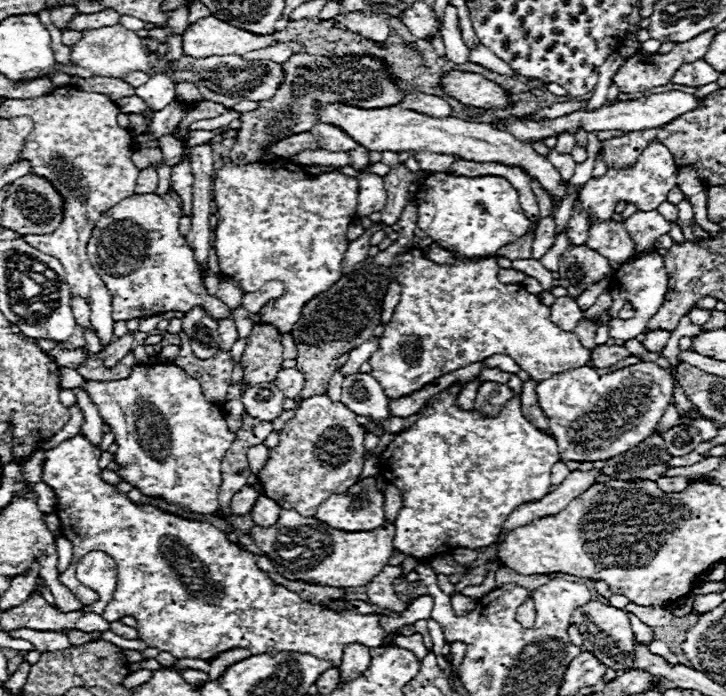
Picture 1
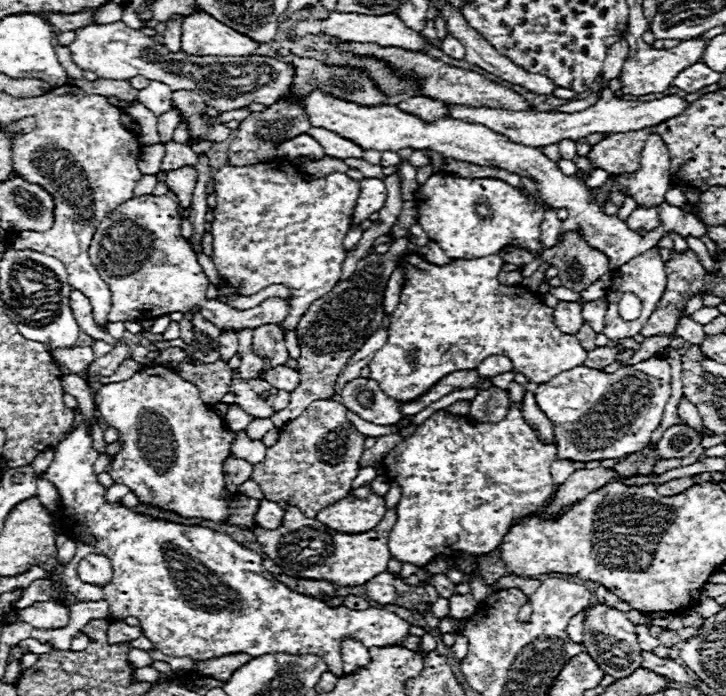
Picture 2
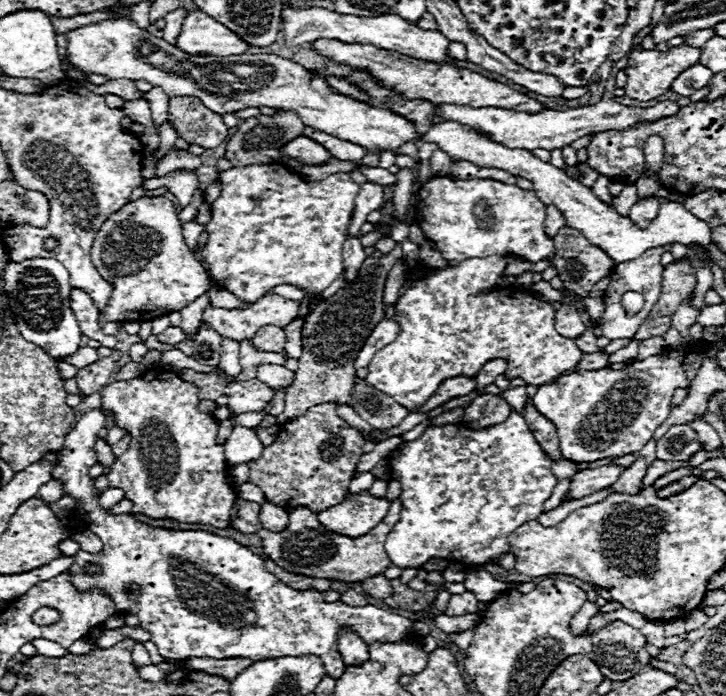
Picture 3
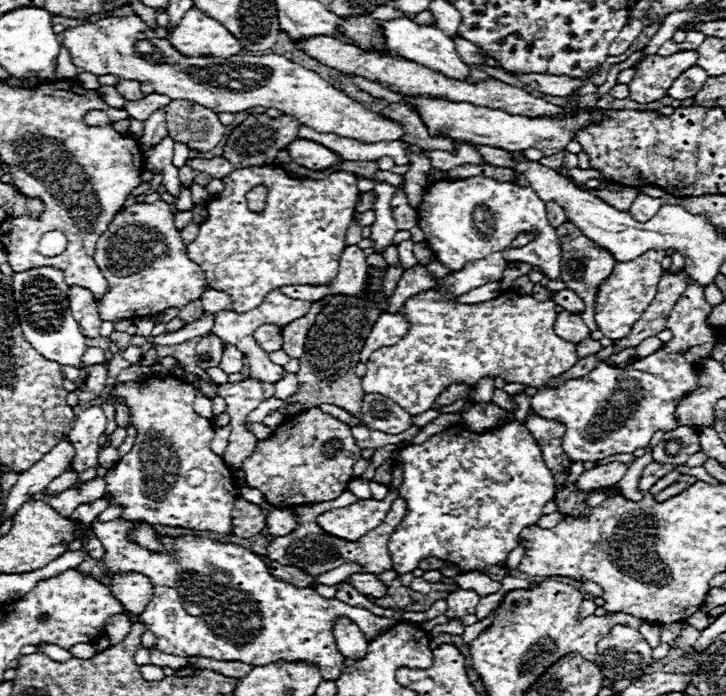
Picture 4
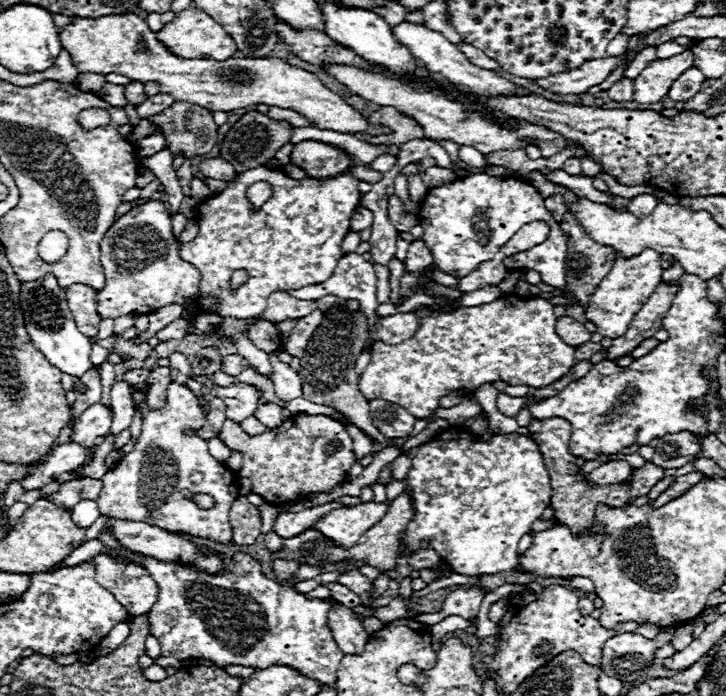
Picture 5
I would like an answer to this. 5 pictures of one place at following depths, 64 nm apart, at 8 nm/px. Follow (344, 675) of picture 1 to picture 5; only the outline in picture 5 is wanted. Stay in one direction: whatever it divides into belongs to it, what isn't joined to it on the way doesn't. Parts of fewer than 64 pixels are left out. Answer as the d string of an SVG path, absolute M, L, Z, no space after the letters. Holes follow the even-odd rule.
M338 604L328 614L328 626L332 630L332 636L340 650L344 654L362 654L364 646L368 642L368 634L362 628L362 624L354 618L352 608L346 608Z

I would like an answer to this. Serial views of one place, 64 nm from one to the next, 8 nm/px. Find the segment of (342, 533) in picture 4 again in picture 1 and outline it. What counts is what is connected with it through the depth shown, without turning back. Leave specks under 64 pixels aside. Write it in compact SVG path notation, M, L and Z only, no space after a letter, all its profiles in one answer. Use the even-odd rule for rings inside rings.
M376 476L358 480L344 494L332 494L332 498L326 498L318 506L314 518L344 532L368 532L382 526L384 524L384 496L376 486Z

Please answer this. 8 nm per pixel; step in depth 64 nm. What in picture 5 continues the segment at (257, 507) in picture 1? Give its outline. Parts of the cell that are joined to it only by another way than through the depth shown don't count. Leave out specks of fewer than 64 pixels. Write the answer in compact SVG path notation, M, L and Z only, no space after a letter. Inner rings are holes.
M322 504L322 506L316 506L316 508L306 508L306 510L296 512L296 514L294 512L280 512L272 532L276 532L282 538L296 536L296 534L312 528L318 518L322 518L324 514L328 514L330 510L336 510L340 506L342 504Z

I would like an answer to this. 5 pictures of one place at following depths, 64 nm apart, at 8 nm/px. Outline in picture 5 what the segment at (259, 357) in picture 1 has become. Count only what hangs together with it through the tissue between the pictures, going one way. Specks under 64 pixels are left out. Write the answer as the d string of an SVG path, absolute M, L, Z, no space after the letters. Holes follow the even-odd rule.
M264 320L256 322L250 328L248 336L252 338L252 342L256 346L260 346L260 350L264 350L268 354L272 354L280 348L280 332L276 330L276 326L272 326L272 322L264 322Z

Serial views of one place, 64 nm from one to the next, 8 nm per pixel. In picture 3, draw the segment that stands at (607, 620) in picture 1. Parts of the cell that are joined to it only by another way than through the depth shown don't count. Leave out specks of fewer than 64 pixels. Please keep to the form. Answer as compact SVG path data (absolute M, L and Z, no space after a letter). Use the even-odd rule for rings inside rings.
M614 620L606 628L592 632L590 640L590 658L610 680L628 680L648 668L650 654L642 648L646 642L642 632L622 620Z

